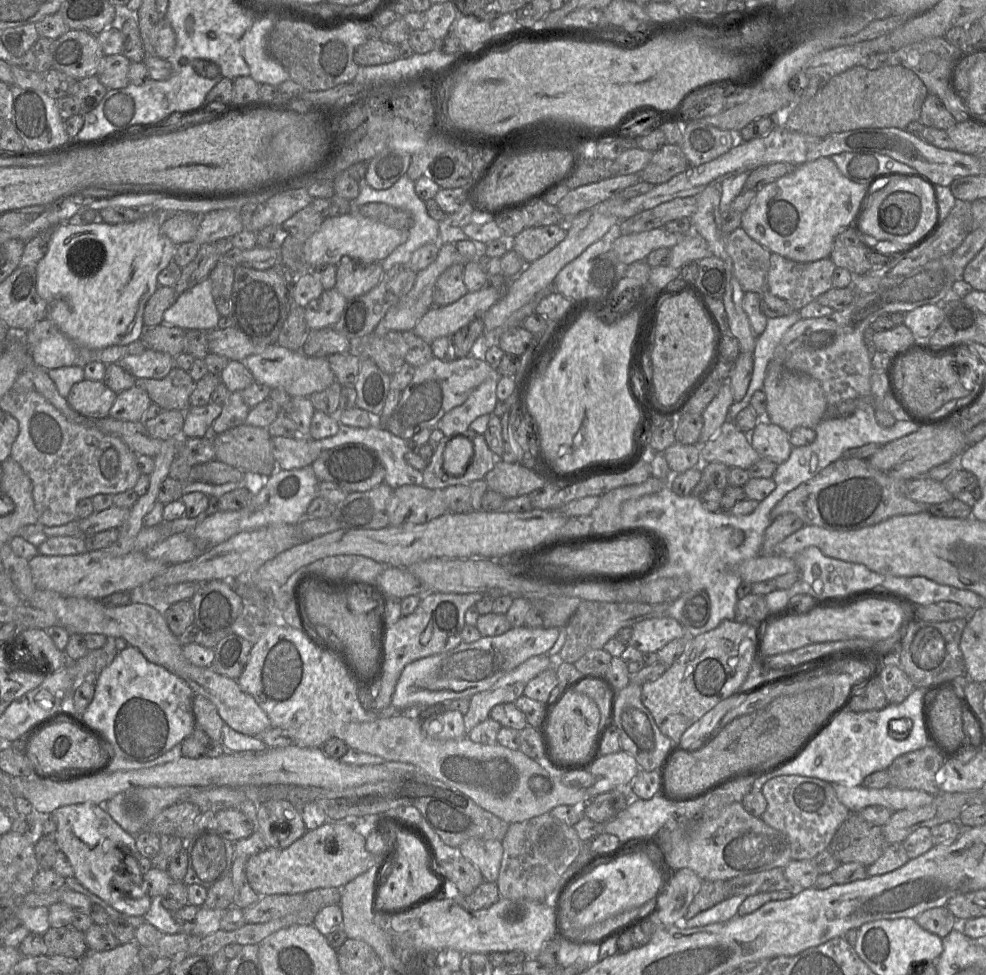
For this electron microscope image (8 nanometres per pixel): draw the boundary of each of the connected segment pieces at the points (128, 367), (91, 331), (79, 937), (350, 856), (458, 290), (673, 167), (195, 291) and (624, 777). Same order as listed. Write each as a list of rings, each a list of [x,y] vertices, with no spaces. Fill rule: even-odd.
[[[146,349],[141,354],[122,357],[118,364],[136,379],[163,379],[175,367],[175,358],[165,352]]]
[[[156,220],[58,225],[53,229],[46,255],[36,266],[36,288],[46,302],[46,318],[76,344],[90,350],[141,340],[146,329],[143,321],[145,305],[159,287],[159,273],[169,265],[176,252],[177,246],[161,232],[161,225]]]
[[[71,925],[50,927],[42,935],[45,955],[81,959],[88,952],[84,934]]]
[[[340,820],[327,821],[316,829],[307,830],[301,838],[287,848],[268,847],[263,852],[249,857],[246,863],[246,877],[251,888],[260,897],[268,895],[293,895],[318,888],[342,888],[367,870],[371,868],[375,870],[376,864],[380,859],[381,855],[371,854],[366,849],[366,836],[356,831],[352,825]]]
[[[454,264],[438,277],[433,289],[433,306],[452,304],[468,292],[463,274],[464,264]]]
[[[666,143],[662,148],[652,153],[649,163],[639,173],[639,179],[658,185],[669,181],[688,167],[689,164],[680,145]]]
[[[207,278],[193,288],[178,295],[173,305],[164,312],[163,323],[179,327],[185,331],[200,329],[208,332],[217,328],[220,317],[212,295],[211,280]]]
[[[619,752],[601,755],[589,772],[596,776],[593,786],[586,788],[588,797],[608,792],[612,789],[627,789],[640,768],[633,756]]]

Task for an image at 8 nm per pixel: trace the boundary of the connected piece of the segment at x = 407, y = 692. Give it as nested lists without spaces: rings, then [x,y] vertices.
[[[512,627],[496,636],[482,636],[471,643],[462,641],[449,651],[415,660],[403,669],[391,699],[391,707],[405,712],[418,707],[441,707],[442,702],[470,698],[485,691],[527,659],[547,654],[560,634],[559,628]]]

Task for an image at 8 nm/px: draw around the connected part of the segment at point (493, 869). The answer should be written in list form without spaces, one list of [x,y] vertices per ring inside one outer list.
[[[469,839],[458,849],[464,858],[480,870],[485,881],[496,883],[503,857],[501,841]]]

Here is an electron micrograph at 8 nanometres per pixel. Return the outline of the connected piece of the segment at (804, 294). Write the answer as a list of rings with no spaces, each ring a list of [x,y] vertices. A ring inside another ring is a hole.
[[[772,253],[770,262],[767,290],[775,296],[787,300],[795,310],[800,310],[833,287],[832,277],[836,265],[830,257],[803,263]]]

